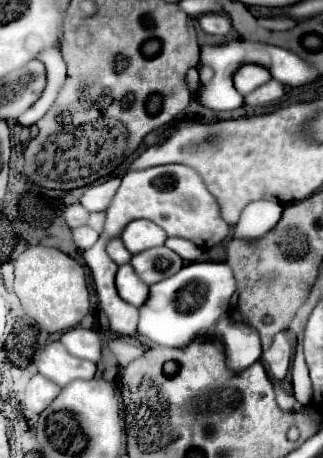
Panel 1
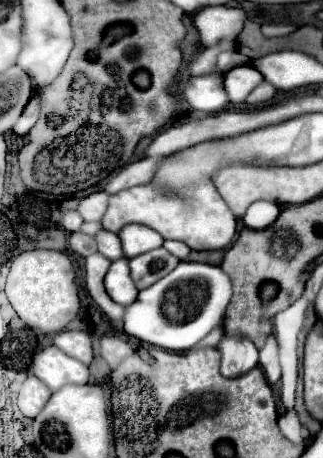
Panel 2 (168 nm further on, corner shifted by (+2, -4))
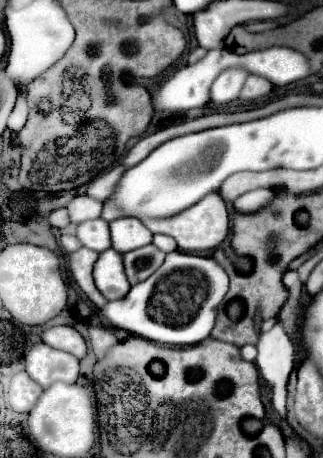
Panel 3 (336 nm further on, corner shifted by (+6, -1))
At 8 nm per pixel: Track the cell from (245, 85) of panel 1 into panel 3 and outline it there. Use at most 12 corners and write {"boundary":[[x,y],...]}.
{"boundary":[[244,70],[222,72],[212,88],[210,100],[226,104],[238,98]]}

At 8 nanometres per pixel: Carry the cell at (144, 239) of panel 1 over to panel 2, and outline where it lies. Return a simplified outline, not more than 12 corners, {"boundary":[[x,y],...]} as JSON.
{"boundary":[[126,225],[118,233],[128,259],[164,243],[146,225]]}

